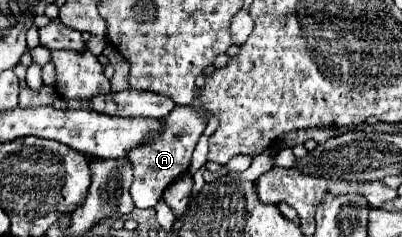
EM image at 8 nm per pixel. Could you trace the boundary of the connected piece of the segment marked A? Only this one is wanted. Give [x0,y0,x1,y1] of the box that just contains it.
[127,106,205,208]

